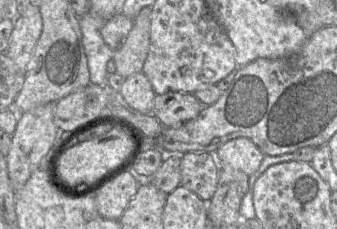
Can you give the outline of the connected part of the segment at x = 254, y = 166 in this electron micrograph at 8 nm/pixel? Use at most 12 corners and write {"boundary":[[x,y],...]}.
{"boundary":[[245,137],[228,140],[216,153],[221,165],[248,176],[265,156]]}

